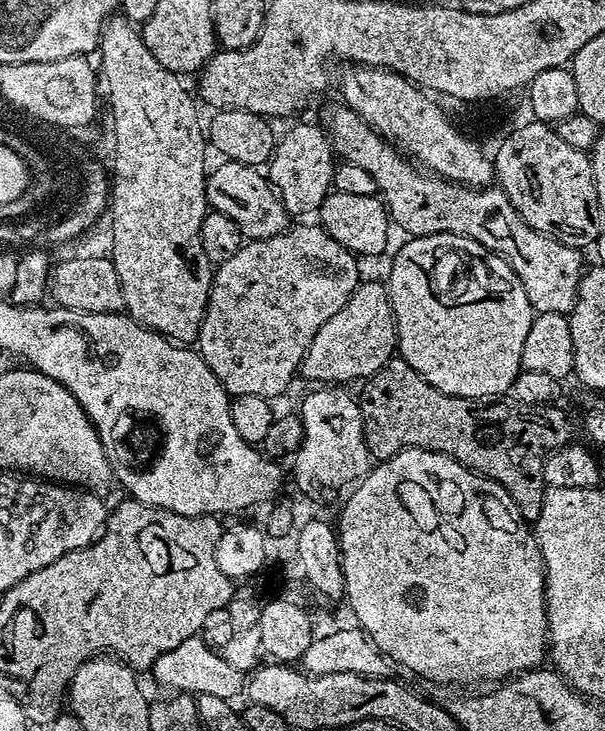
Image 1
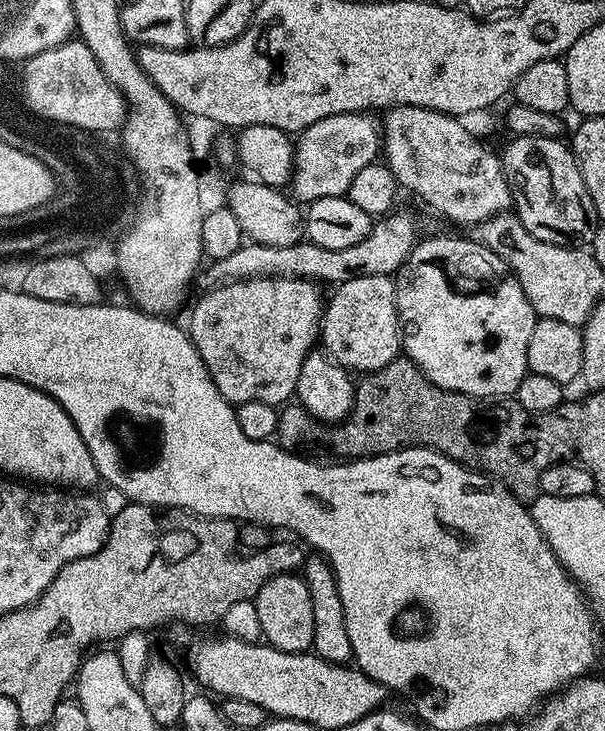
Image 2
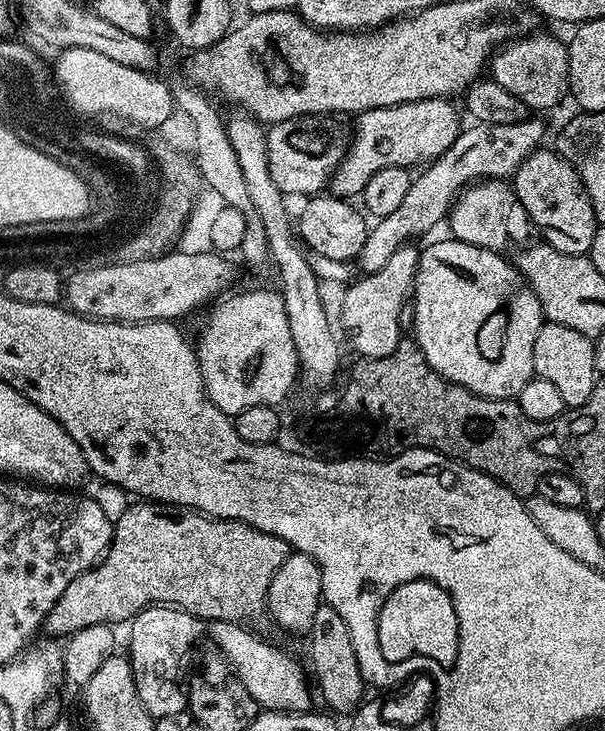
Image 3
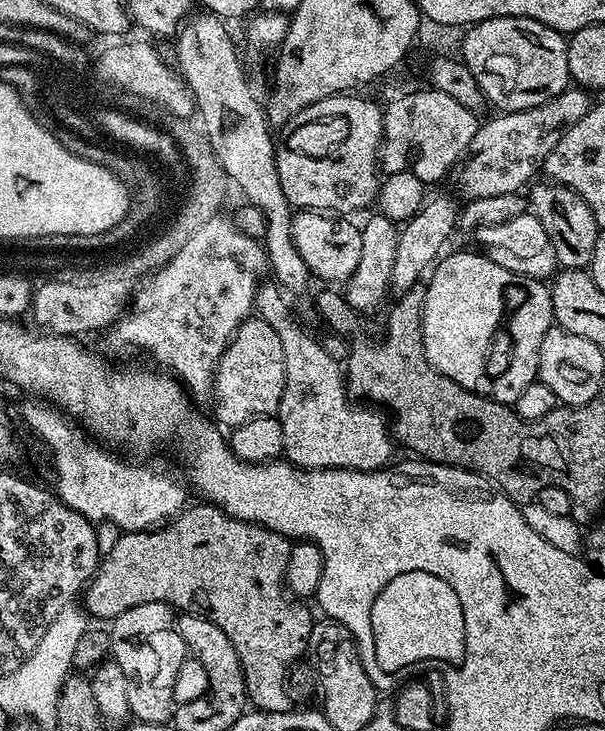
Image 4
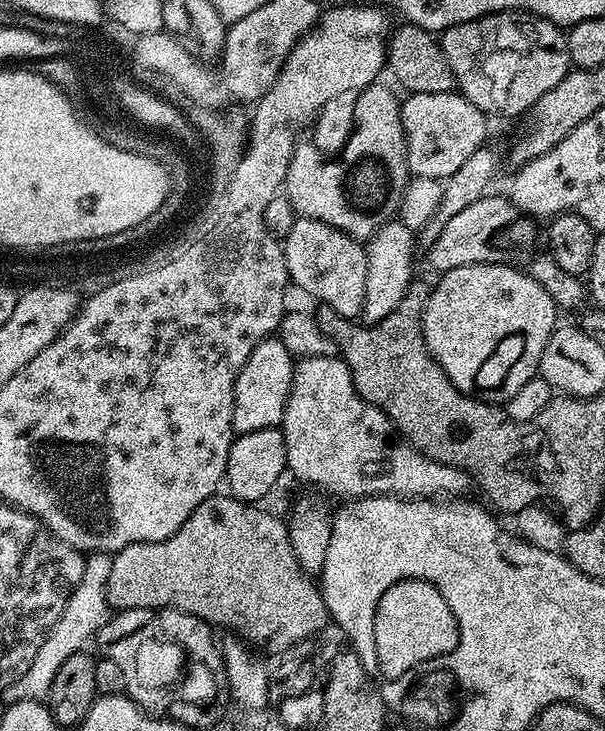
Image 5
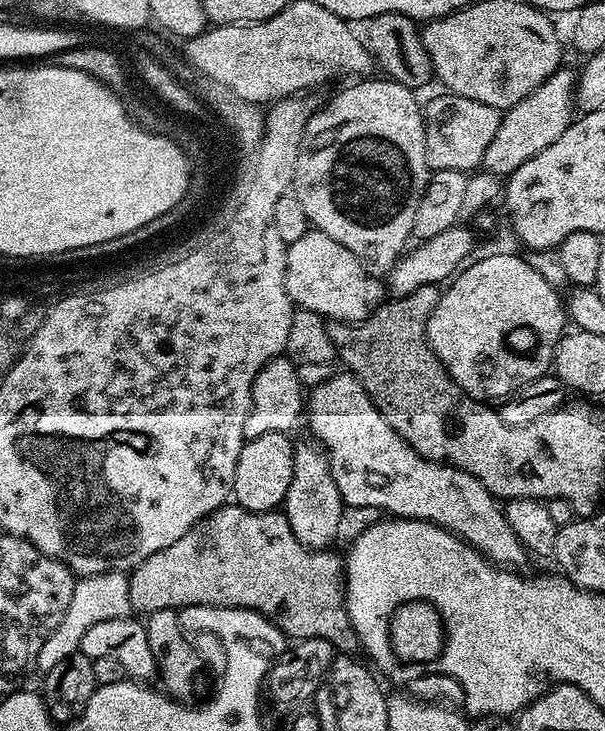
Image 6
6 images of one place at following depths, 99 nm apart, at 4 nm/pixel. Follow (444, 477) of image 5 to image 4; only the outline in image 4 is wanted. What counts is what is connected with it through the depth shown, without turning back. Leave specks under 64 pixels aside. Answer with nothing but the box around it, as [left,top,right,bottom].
[253,283,394,472]

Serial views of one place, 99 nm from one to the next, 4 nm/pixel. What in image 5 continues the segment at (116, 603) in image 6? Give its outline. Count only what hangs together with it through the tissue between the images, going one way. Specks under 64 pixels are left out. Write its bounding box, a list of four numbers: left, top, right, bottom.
[2,552,113,702]

